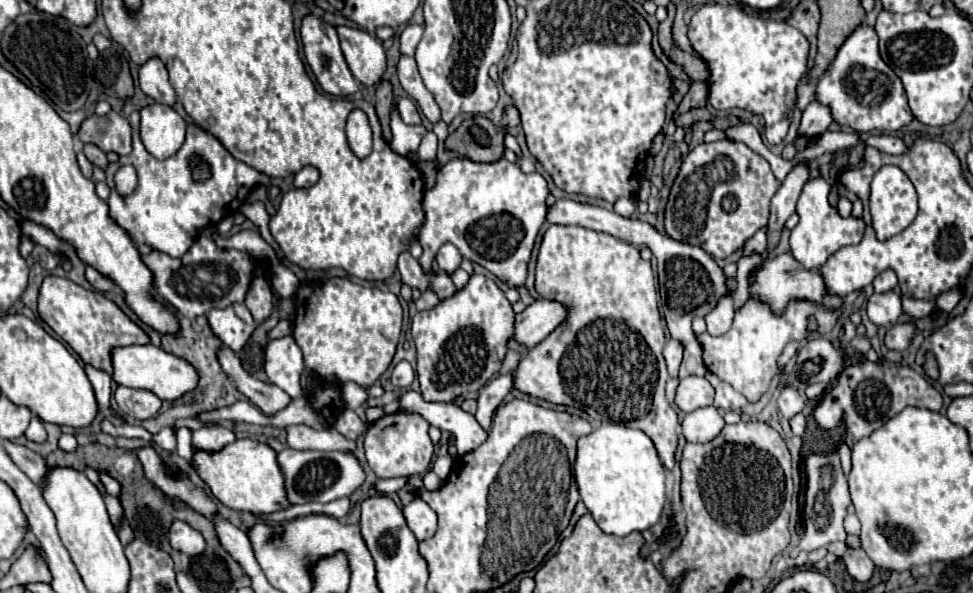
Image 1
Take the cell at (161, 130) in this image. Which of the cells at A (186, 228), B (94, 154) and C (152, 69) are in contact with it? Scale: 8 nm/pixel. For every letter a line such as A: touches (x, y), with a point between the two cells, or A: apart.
A: touches (147, 149)
B: apart
C: touches (161, 103)

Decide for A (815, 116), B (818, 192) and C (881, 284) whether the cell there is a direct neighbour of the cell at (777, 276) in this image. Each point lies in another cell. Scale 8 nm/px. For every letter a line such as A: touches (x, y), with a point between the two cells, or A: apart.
A: apart
B: touches (801, 263)
C: apart

